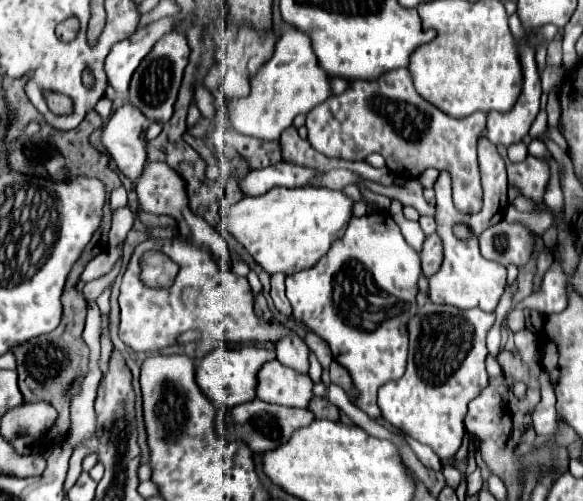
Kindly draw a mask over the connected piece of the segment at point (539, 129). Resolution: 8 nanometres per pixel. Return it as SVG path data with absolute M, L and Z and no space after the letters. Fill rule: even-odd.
M540 110L536 119L530 127L528 135L532 137L532 139L538 139L544 131L547 129L547 113L545 110Z

